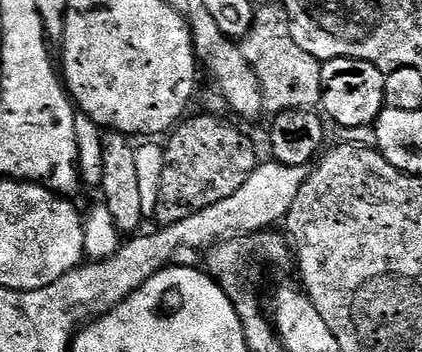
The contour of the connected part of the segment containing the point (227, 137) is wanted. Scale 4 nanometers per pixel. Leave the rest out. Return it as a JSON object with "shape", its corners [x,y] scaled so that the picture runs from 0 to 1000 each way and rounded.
{"shape":[[[455,330],[417,355],[386,412],[389,480],[367,622],[382,639],[410,636],[526,563],[545,563],[602,494],[611,446],[597,398],[569,364],[512,330]]]}

